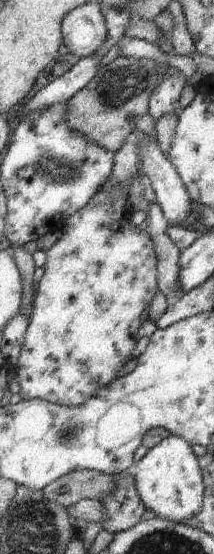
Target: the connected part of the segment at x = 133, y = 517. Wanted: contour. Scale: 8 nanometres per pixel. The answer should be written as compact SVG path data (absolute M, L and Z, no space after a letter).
M122 471L115 474L116 488L112 496L102 500L102 506L106 510L102 528L108 532L126 531L141 521L146 508L138 496L132 471Z

